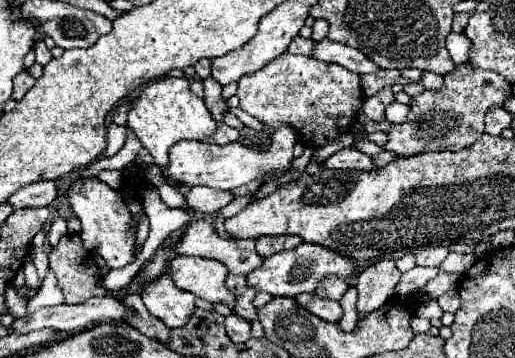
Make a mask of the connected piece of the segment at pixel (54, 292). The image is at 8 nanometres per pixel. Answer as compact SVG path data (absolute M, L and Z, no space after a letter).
M49 269L45 279L43 279L43 287L41 291L37 291L37 295L33 299L29 299L29 315L45 305L61 305L65 303L65 297L63 297L63 291L59 289L57 285L57 277L55 273Z

